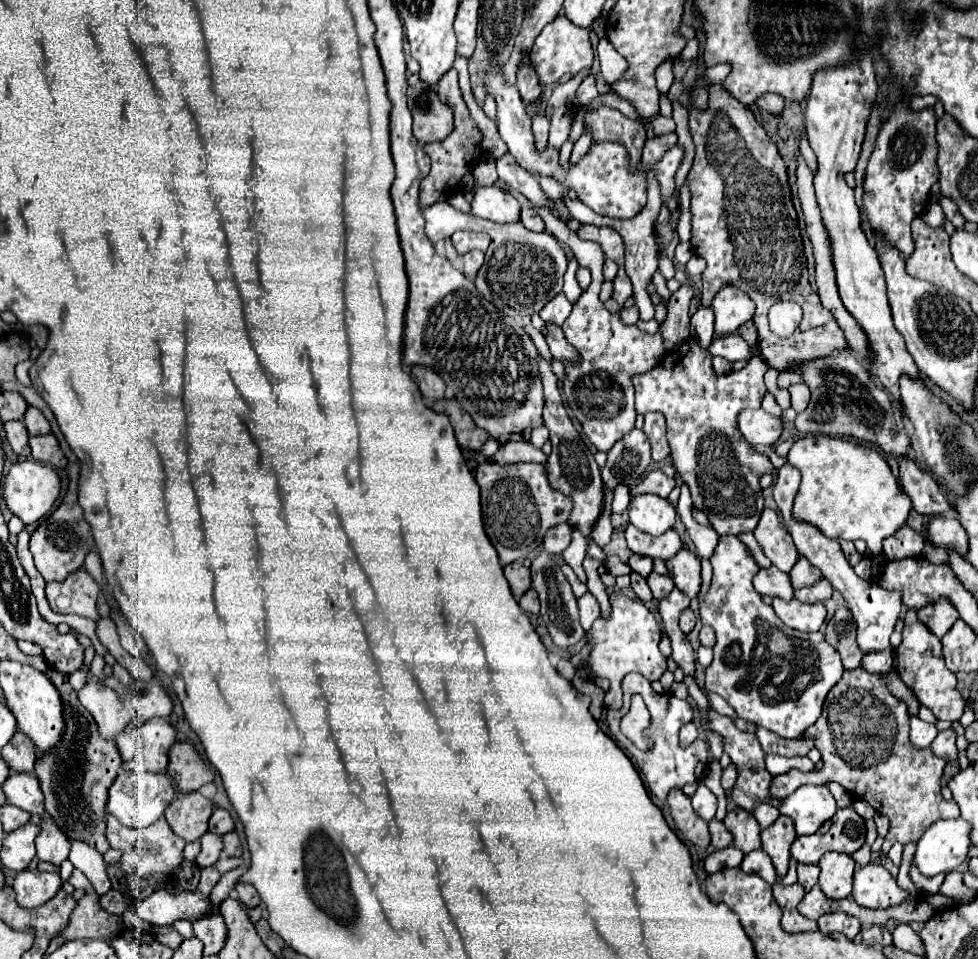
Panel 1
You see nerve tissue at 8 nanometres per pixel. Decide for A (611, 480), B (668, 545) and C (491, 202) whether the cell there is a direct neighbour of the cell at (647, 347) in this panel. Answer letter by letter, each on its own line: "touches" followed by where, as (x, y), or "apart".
A: touches (620, 440)
B: apart
C: touches (515, 198)

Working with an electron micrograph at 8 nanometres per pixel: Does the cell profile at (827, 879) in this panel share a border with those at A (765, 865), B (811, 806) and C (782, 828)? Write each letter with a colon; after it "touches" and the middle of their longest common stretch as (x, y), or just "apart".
A: apart
B: apart
C: apart

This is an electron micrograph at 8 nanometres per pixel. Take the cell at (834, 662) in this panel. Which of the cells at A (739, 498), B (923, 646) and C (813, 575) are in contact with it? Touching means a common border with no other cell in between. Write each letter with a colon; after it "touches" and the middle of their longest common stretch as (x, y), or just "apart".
A: touches (727, 535)
B: apart
C: apart

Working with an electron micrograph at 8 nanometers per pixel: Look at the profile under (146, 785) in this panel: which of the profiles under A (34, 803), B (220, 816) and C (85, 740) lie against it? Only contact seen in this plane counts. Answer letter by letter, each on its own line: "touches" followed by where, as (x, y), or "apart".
A: apart
B: apart
C: touches (109, 788)

